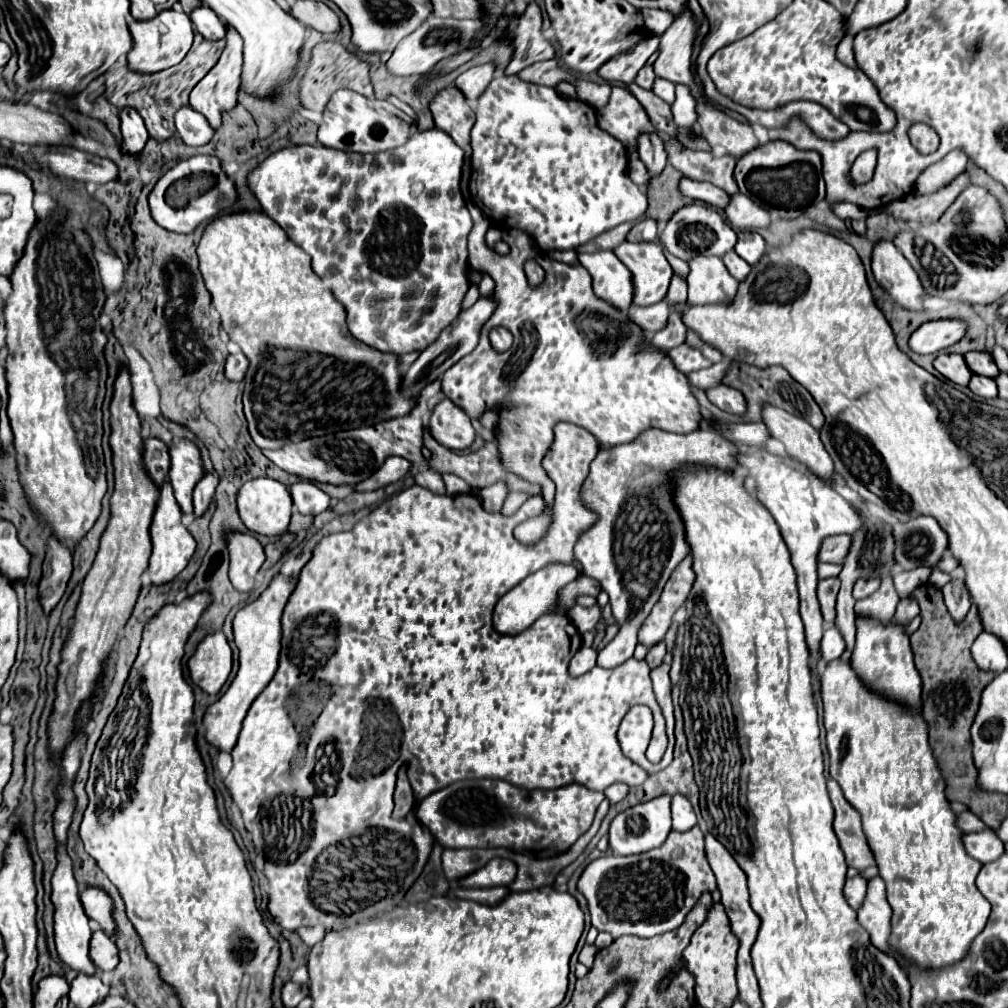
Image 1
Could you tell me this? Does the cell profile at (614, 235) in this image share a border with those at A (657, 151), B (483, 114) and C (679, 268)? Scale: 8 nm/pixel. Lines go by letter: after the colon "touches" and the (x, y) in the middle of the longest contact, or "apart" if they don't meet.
A: apart
B: touches (604, 231)
C: apart

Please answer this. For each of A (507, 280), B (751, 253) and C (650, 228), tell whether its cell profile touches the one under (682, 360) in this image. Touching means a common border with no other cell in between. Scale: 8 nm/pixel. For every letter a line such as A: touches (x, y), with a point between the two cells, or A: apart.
A: touches (674, 364)
B: apart
C: apart

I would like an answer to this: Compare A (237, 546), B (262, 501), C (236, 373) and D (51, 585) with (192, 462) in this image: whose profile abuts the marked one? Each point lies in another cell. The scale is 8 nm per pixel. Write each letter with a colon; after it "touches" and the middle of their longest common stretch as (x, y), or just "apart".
A: apart
B: apart
C: apart
D: apart

